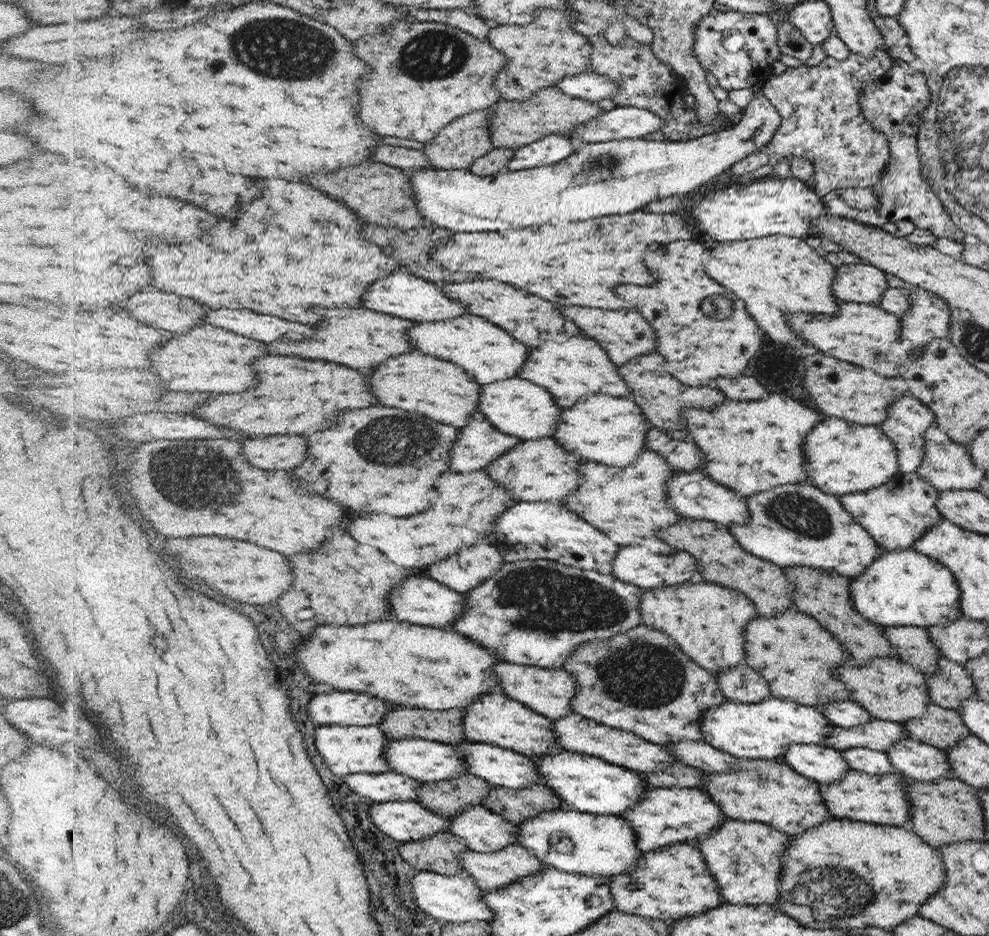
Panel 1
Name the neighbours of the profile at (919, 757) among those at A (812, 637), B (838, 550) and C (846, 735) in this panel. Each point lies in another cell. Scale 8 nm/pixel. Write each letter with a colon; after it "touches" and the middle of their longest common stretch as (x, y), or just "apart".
A: apart
B: apart
C: touches (896, 742)

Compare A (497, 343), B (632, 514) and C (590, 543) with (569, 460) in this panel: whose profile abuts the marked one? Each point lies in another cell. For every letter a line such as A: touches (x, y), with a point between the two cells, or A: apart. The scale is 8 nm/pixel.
A: apart
B: touches (578, 483)
C: touches (537, 501)

